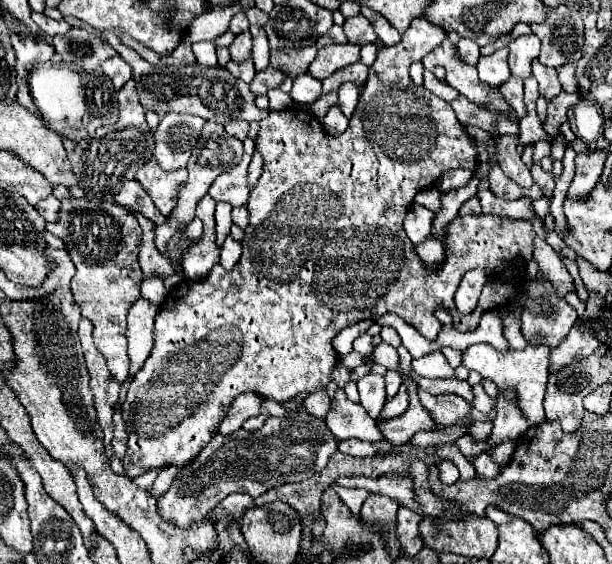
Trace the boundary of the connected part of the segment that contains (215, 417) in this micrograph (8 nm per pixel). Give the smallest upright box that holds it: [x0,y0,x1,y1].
[123,18,533,478]

